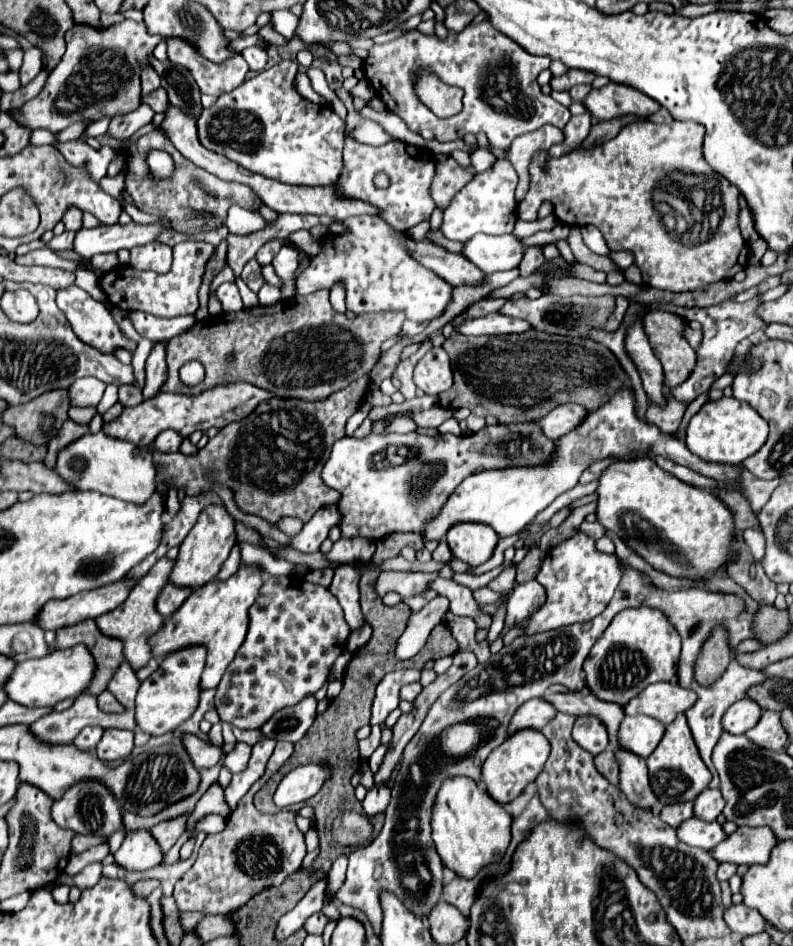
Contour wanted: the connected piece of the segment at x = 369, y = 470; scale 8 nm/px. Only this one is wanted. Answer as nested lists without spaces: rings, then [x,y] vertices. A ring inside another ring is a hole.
[[[511,423],[511,425],[487,425],[485,429],[467,435],[437,435],[427,437],[419,433],[387,433],[387,435],[369,435],[363,439],[345,437],[333,445],[331,457],[321,471],[321,479],[327,487],[337,489],[341,493],[341,501],[337,503],[343,519],[339,529],[343,537],[369,537],[379,539],[397,531],[423,531],[423,521],[431,519],[439,513],[439,505],[447,501],[453,489],[469,475],[479,473],[483,469],[505,469],[505,467],[539,467],[551,459],[555,451],[555,441],[543,435],[539,423]]]

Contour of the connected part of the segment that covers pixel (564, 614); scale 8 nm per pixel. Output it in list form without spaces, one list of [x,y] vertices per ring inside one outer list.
[[[575,533],[573,537],[557,543],[549,549],[545,563],[541,563],[541,571],[537,581],[545,585],[547,601],[545,605],[533,613],[531,617],[523,619],[515,627],[523,627],[523,635],[535,635],[543,631],[553,631],[559,627],[567,627],[573,623],[585,623],[597,617],[613,597],[623,575],[623,567],[617,555],[607,555],[597,551],[595,539],[587,537],[585,533]]]

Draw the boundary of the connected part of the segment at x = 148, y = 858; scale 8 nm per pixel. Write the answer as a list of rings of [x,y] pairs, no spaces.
[[[139,829],[125,837],[123,845],[117,849],[113,857],[115,857],[115,863],[123,869],[147,871],[155,867],[163,855],[159,853],[159,845],[155,845],[155,839],[151,837],[151,833],[145,829]]]

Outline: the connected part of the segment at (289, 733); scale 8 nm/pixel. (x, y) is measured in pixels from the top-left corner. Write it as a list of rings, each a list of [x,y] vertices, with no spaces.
[[[313,695],[305,697],[299,705],[281,709],[279,713],[275,713],[275,717],[271,717],[271,721],[267,721],[267,725],[263,725],[261,733],[275,741],[297,743],[299,739],[303,739],[307,729],[313,725],[315,709],[317,709],[315,697]]]

